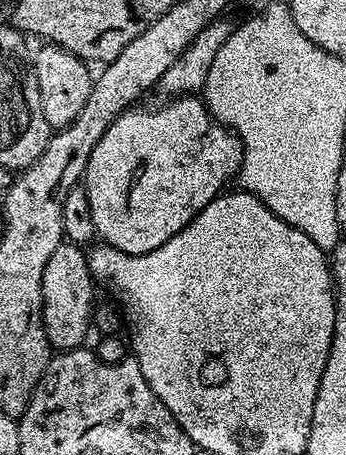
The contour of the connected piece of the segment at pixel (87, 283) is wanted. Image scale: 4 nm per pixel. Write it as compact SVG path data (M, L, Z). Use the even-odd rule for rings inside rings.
M63 241L55 253L51 253L51 261L47 261L47 269L43 269L43 309L41 320L47 333L47 341L54 352L73 351L82 346L91 331L94 322L95 304L93 290L95 284L89 268L88 254L78 244Z

